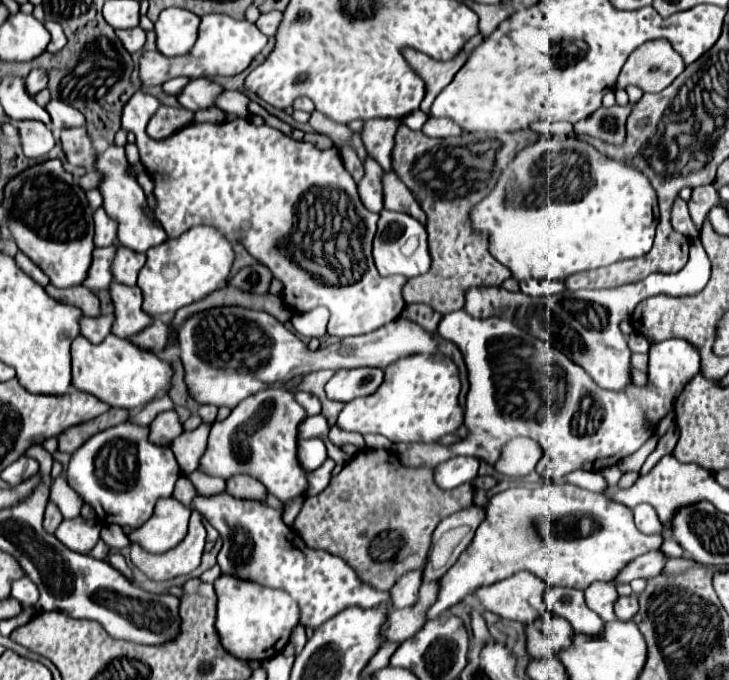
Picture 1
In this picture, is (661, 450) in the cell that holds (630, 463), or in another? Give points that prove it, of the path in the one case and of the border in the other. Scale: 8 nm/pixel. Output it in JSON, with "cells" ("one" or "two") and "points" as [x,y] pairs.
{"cells":"two","points":[[638,472],[640,472],[646,459],[650,456],[650,453],[652,453],[652,451],[654,451],[654,449],[656,448],[659,438]]}

